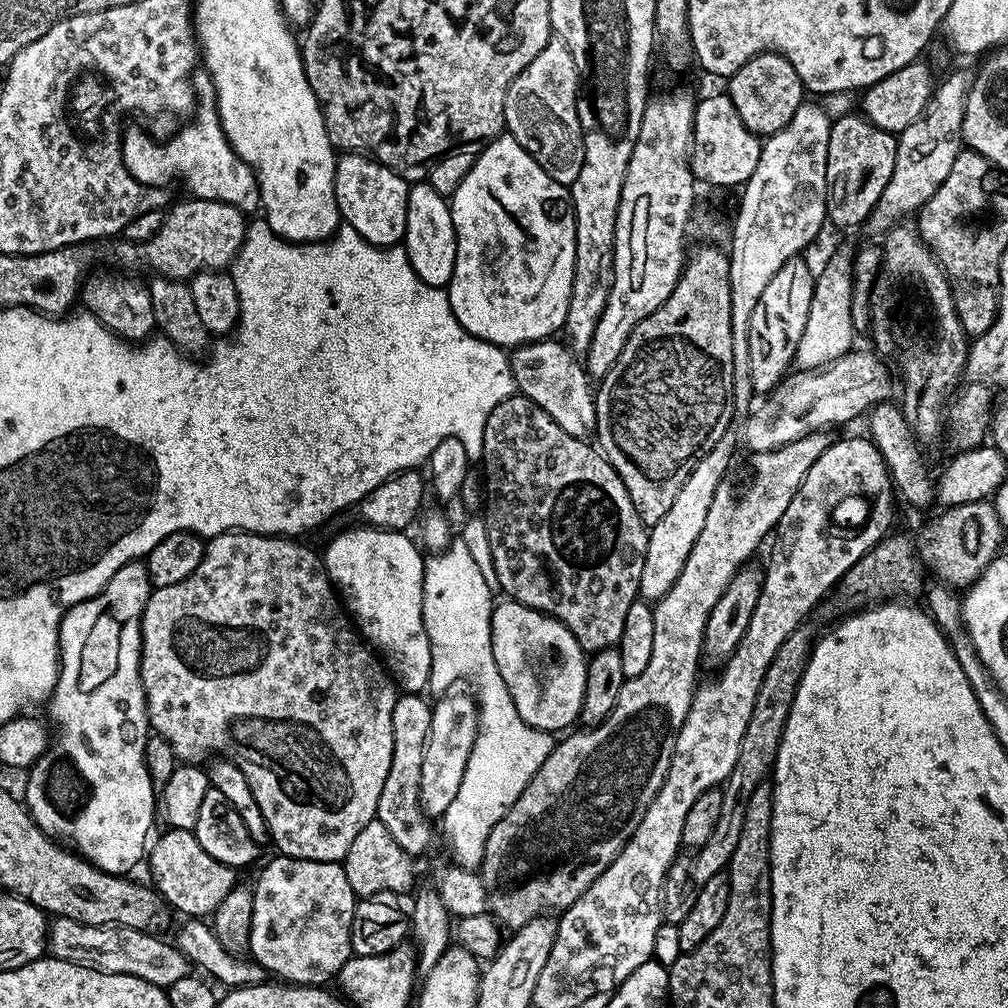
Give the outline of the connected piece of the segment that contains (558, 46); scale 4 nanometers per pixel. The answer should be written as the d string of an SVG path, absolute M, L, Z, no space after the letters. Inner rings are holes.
M558 38L549 40L538 58L534 58L534 62L530 62L530 66L526 66L526 70L522 70L522 74L518 74L518 78L514 78L506 90L504 126L507 135L514 137L528 151L530 158L534 158L534 162L538 162L538 166L542 166L542 170L554 178L554 182L565 186L572 185L574 178L578 178L578 170L582 170L584 161L584 135L576 109L579 94L580 75L574 66L574 58Z

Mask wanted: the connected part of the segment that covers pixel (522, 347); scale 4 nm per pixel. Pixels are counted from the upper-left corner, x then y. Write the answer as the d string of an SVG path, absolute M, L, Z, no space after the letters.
M556 338L535 340L529 344L517 344L511 349L510 359L519 395L542 406L542 410L546 410L546 414L550 414L550 418L554 418L554 422L566 430L566 434L579 440L588 440L595 433L594 388L593 385L588 385L590 377L585 365L576 361L579 359L570 348Z

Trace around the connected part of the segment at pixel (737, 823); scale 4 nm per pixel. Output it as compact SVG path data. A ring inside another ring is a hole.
M808 626L796 628L794 634L790 634L790 638L782 642L782 646L778 646L778 654L774 654L774 662L766 666L762 686L758 686L754 714L750 714L750 722L746 726L746 734L738 750L738 762L734 762L734 770L730 770L727 780L722 785L724 809L718 818L718 826L701 848L695 849L691 854L677 856L664 879L660 910L665 925L680 925L682 918L690 914L694 902L698 902L698 890L702 890L702 886L706 886L706 882L710 882L714 874L727 869L730 858L734 854L734 846L738 846L738 837L742 835L742 822L746 818L746 802L750 802L750 794L754 794L754 790L769 779L770 769L776 763L786 718L790 714L790 706L794 702L800 676L808 665L808 656L812 652L813 643L814 635L812 636Z

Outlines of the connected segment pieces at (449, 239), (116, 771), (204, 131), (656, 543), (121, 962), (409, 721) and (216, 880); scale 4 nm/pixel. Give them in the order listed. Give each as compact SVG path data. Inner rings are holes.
M416 182L409 187L406 230L402 246L408 251L410 266L414 266L414 274L418 274L422 282L435 288L447 289L454 274L456 231L449 201L427 182Z
M132 560L126 566L122 566L117 570L114 578L110 578L110 582L106 582L106 586L97 596L89 600L84 600L80 604L75 604L61 618L60 673L56 679L56 685L54 686L52 695L46 701L49 716L47 716L47 719L54 725L55 736L51 743L49 743L47 750L32 763L31 768L27 769L26 776L28 776L28 785L24 788L24 796L22 795L23 803L26 805L28 813L32 815L32 821L47 836L71 846L79 855L91 862L91 864L96 865L96 867L102 869L104 872L113 874L131 873L128 871L139 860L141 863L145 859L146 845L149 843L148 831L152 828L152 815L155 812L157 815L158 812L158 796L152 790L150 774L146 770L146 762L144 761L144 747L150 735L150 725L148 722L148 707L146 706L146 698L144 697L144 687L142 686L142 678L140 677L140 619L146 610L146 602L150 598L152 589L153 586L144 563L140 560Z
M215 114L209 116L200 116L196 124L192 124L185 130L181 136L176 136L173 140L168 140L165 144L159 144L156 140L151 140L140 128L129 127L122 136L122 147L124 149L124 165L126 170L140 184L149 186L165 186L175 178L176 172L181 172L184 176L189 176L192 181L188 188L193 197L197 200L217 200L226 202L230 206L239 208L245 214L251 214L252 211L261 207L260 203L260 183L256 181L256 173L247 160L235 152L226 138L226 134L220 125L220 118Z
M733 424L715 443L714 449L710 450L706 457L702 458L702 461L695 466L689 478L682 484L682 489L678 490L673 505L666 510L665 517L651 525L646 554L643 556L642 573L639 575L639 590L643 599L649 602L660 600L681 576L682 566L685 565L694 542L697 541L702 527L705 526L707 511L713 501L714 494L721 481L729 473L727 470L732 462L736 444L739 445L739 442L740 430L737 425Z
M57 916L48 929L47 951L57 960L74 962L78 966L93 968L110 974L126 974L142 978L165 990L174 982L186 978L193 971L191 960L182 954L175 943L168 944L159 935L134 930L121 924L83 924L65 916Z
M400 694L396 697L392 729L394 746L390 758L390 774L386 774L386 783L382 786L382 798L378 798L376 819L390 830L394 842L402 846L413 858L420 855L432 844L433 821L425 814L420 805L420 783L422 782L422 754L430 734L432 704L424 701L420 694Z
M173 827L167 831L165 836L157 838L156 845L154 840L146 856L146 865L152 871L151 883L179 915L181 912L181 917L211 917L219 903L238 883L237 873L231 864L210 858L210 854L202 850L195 831Z

